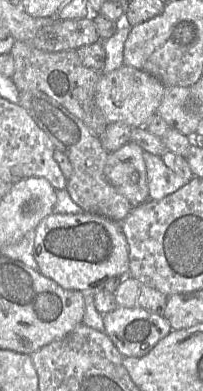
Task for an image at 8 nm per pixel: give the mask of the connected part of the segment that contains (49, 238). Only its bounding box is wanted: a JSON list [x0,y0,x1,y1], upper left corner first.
[34,212,129,294]

